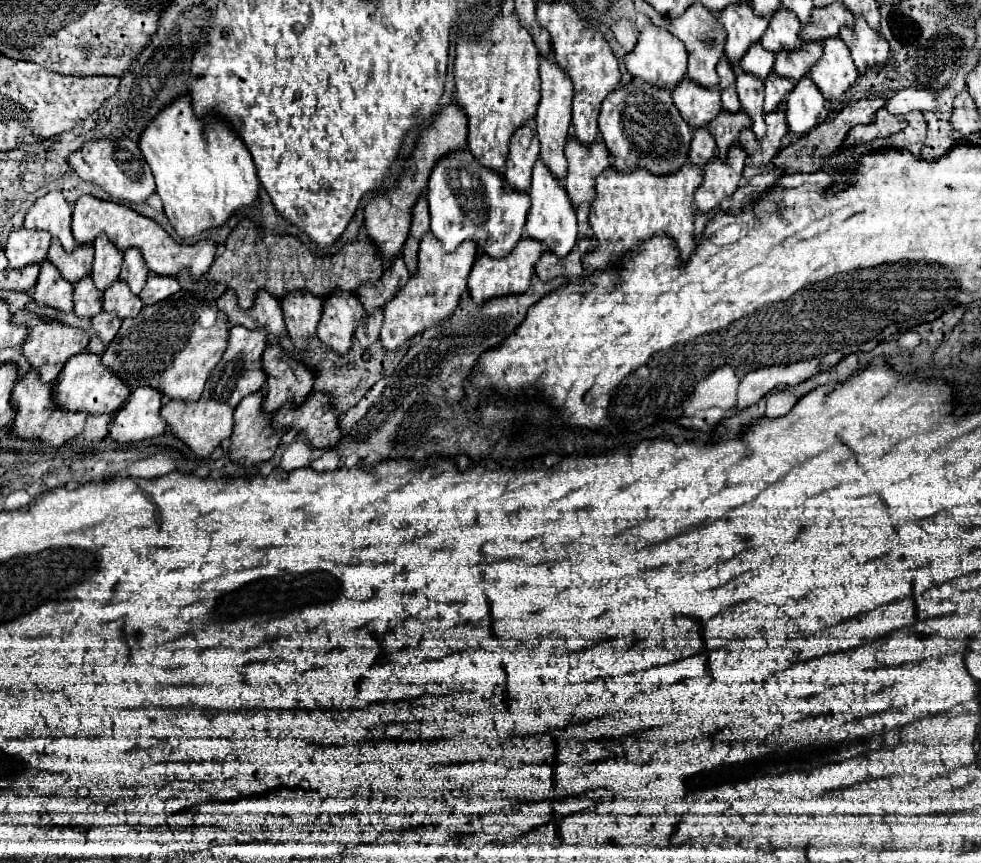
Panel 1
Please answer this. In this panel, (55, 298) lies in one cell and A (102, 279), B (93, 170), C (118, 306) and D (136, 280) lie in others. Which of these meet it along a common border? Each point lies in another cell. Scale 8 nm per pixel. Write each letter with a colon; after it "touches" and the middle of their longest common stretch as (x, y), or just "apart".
A: apart
B: apart
C: apart
D: apart

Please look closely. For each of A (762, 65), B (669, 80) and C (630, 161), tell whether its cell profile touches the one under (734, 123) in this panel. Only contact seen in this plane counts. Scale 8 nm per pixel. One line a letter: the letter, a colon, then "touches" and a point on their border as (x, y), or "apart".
A: apart
B: apart
C: apart

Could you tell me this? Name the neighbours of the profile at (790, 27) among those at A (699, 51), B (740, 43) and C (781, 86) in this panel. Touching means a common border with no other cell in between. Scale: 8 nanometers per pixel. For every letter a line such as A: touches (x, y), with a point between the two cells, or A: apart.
A: apart
B: touches (765, 30)
C: apart

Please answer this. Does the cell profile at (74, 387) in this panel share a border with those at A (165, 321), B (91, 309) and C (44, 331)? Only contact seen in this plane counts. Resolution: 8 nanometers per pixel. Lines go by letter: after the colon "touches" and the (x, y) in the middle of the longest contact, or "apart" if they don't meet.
A: touches (114, 374)
B: apart
C: touches (65, 363)

